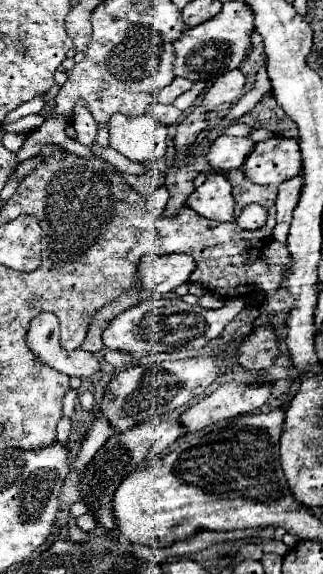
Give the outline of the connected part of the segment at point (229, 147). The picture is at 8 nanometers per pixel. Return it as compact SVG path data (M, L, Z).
M219 136L217 140L211 142L205 158L213 170L231 170L239 168L249 150L253 148L255 142L249 138L231 138L231 136Z

